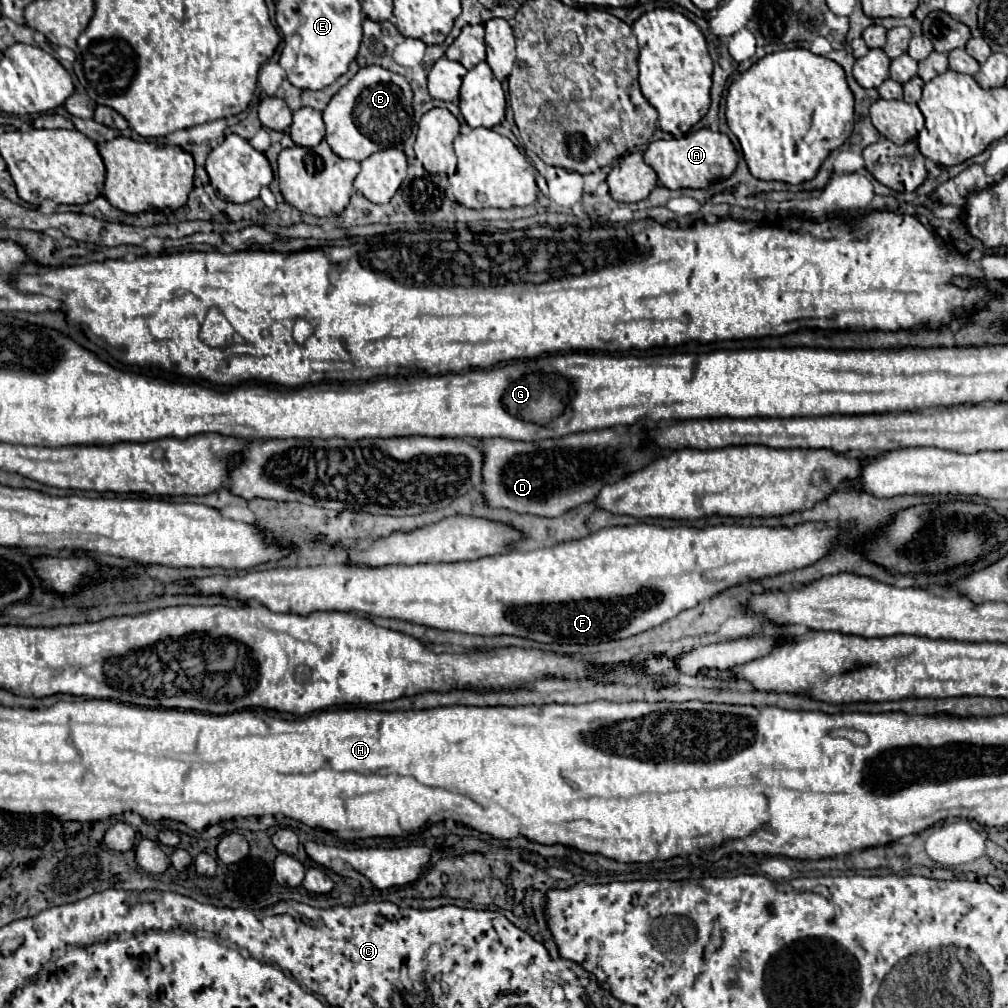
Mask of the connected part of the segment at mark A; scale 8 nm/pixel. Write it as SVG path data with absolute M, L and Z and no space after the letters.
M700 128L682 138L672 140L656 140L644 152L644 162L652 166L658 174L658 180L670 188L708 188L714 180L728 178L738 164L738 154L730 138L722 132L712 132L708 128Z

